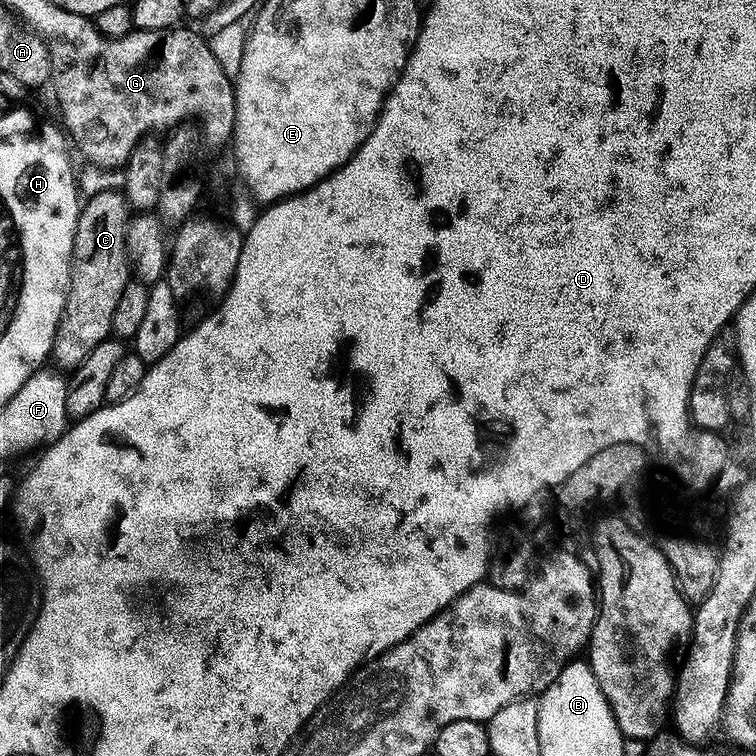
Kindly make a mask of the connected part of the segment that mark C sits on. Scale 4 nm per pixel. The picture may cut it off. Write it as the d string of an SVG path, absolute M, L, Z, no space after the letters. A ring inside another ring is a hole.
M113 190L98 194L80 205L80 217L74 238L74 254L72 255L72 277L68 287L68 297L60 325L54 338L51 359L56 360L55 367L60 370L75 370L112 336L114 326L114 310L126 292L126 286L133 279L134 272L130 267L130 226L132 215L136 209L128 204L123 193Z

